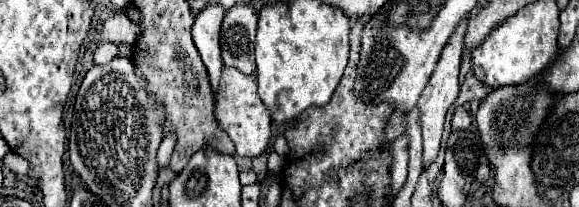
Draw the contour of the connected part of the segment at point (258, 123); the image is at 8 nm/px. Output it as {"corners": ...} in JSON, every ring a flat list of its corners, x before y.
{"corners":[[224,67,222,69,222,79,220,79,220,89,216,95,216,119,220,127,228,133,228,137,234,141,236,155,240,157,258,157,260,153,266,151,268,141,270,141,270,113,264,107,262,99,258,99,256,93,256,77,244,75,234,67]]}

